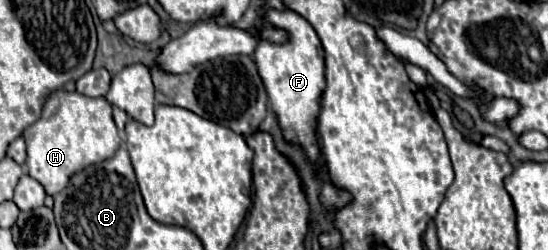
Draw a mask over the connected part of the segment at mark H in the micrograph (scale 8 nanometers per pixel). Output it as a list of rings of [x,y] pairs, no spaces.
[[[57,90],[47,98],[41,118],[23,132],[23,138],[27,142],[25,170],[49,196],[59,194],[73,174],[111,158],[121,144],[111,118],[111,104],[105,98],[89,98],[65,90]]]

